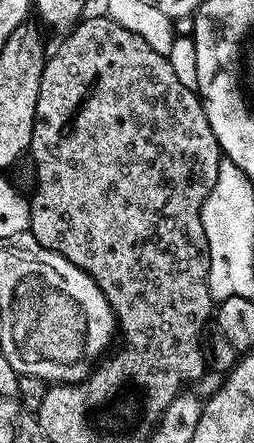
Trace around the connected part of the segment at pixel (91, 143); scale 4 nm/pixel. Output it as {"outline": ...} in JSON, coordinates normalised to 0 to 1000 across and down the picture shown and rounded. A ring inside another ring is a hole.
{"outline":[[[421,36],[398,41],[331,38],[311,56],[244,88],[232,115],[181,133],[173,163],[161,172],[157,214],[146,217],[142,266],[130,280],[114,357],[138,363],[138,402],[154,422],[138,440],[118,440],[122,517],[118,535],[177,560],[217,564],[256,587],[303,596],[370,637],[413,659],[429,686],[445,695],[461,720],[461,745],[476,756],[476,772],[500,783],[453,808],[449,853],[508,853],[531,849],[531,876],[500,876],[500,898],[610,898],[618,885],[677,907],[701,898],[713,883],[748,867],[780,865],[807,842],[807,810],[791,774],[807,763],[807,747],[839,718],[839,675],[815,648],[815,616],[823,614],[823,569],[807,542],[807,515],[791,506],[791,470],[854,406],[870,341],[839,293],[823,289],[823,271],[799,251],[799,233],[756,196],[720,194],[697,181],[697,163],[681,163],[669,129],[626,124],[555,86],[551,79],[500,70],[433,45]]]}

